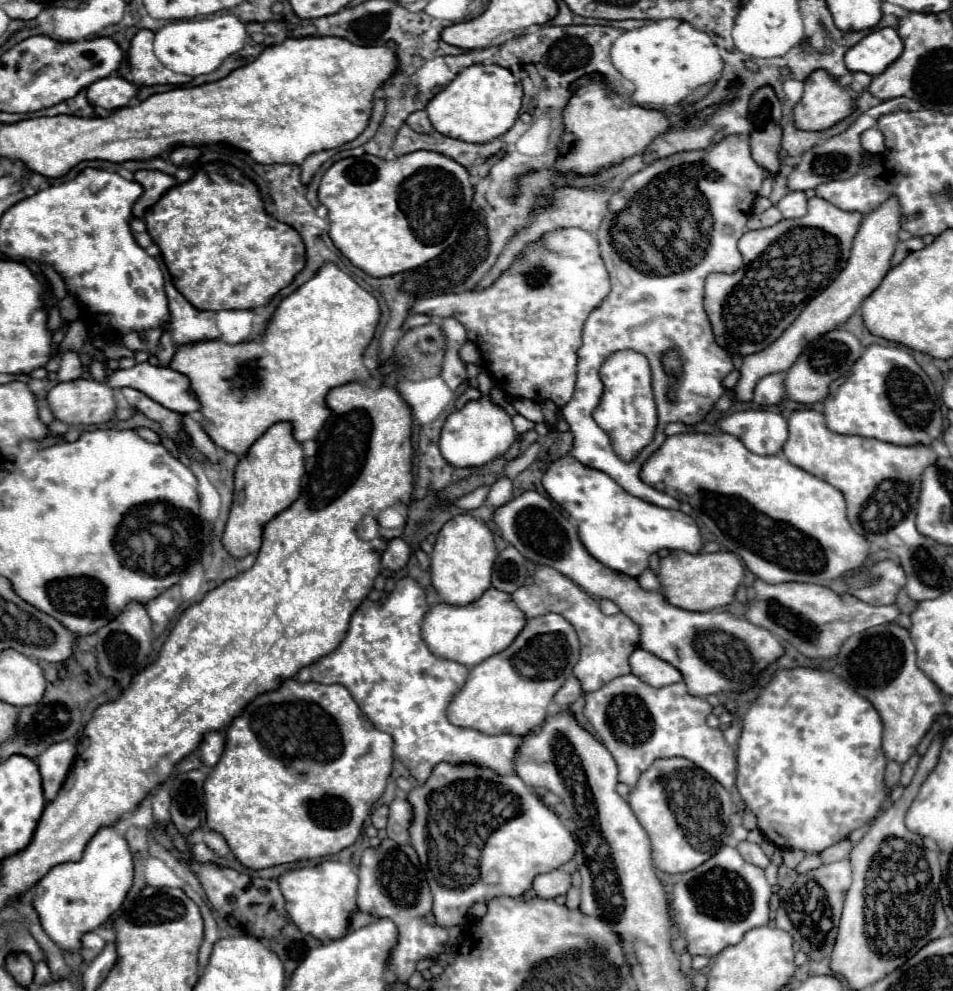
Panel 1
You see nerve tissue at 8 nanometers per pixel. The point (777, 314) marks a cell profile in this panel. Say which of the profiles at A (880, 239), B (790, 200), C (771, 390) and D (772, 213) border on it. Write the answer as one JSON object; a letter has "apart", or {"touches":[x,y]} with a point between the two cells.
{"A":{"touches":[812,297]},"B":{"touches":[799,216]},"C":"apart","D":{"touches":[770,225]}}

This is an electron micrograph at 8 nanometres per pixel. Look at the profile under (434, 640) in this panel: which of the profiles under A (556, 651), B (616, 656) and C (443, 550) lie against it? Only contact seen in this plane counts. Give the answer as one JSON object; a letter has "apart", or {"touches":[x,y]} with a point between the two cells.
{"A":{"touches":[504,649]},"B":{"touches":[518,606]},"C":{"touches":[469,602]}}

